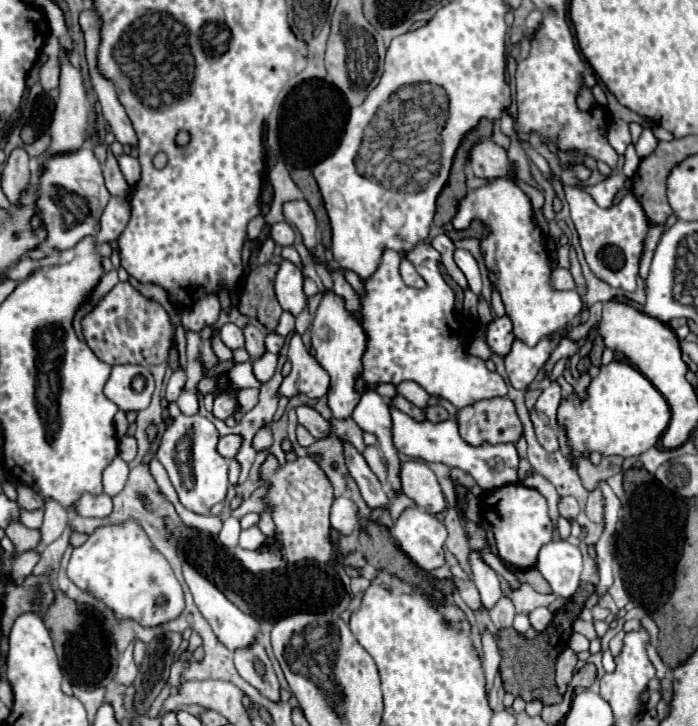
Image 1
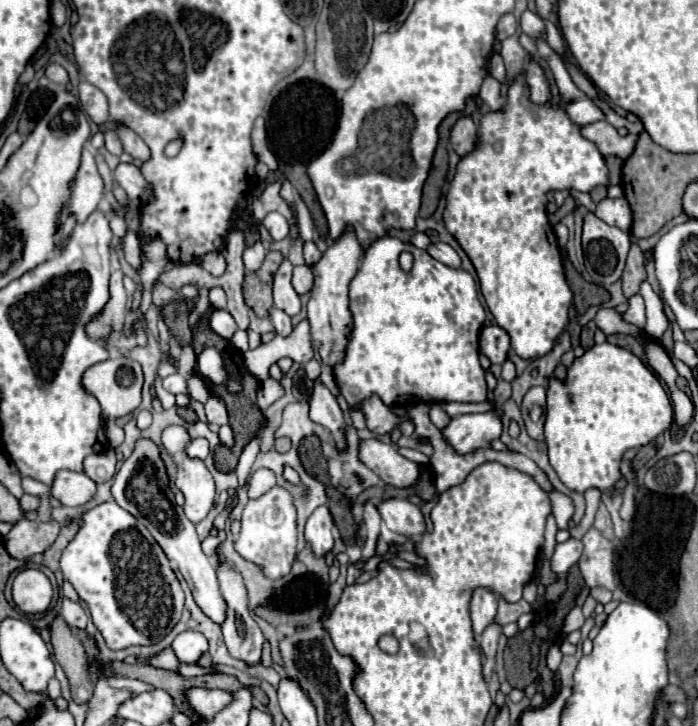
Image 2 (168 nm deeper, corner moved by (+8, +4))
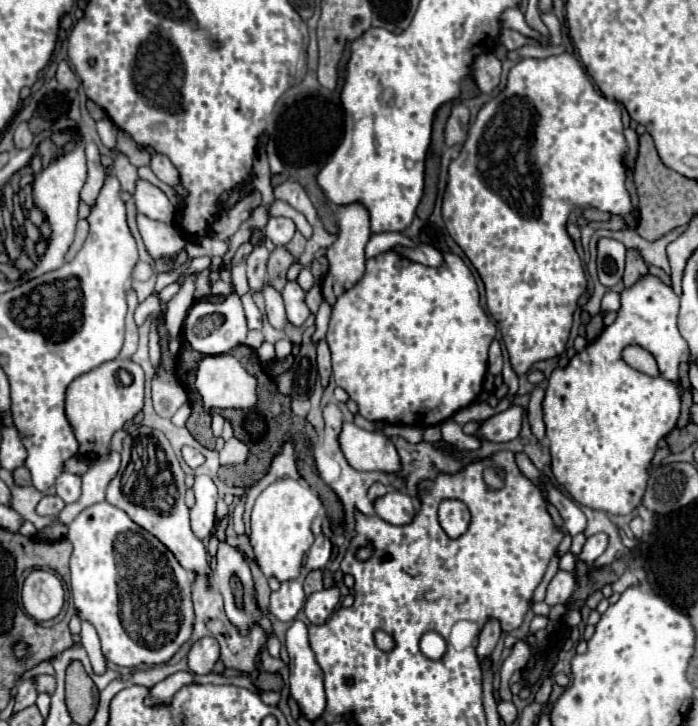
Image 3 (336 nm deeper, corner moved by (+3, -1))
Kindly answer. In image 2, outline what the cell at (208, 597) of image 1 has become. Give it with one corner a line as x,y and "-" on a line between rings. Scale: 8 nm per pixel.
148,437
138,439
130,457
124,459
122,467
114,475
110,491
112,491
114,501
122,509
132,513
152,533
152,537
158,541
158,545
162,547
166,557
174,563
174,567
178,567
178,571
184,575
188,587
192,589
192,595
194,595
196,603
200,605
200,609
212,621
222,623
224,613
226,613
226,603
224,603
220,587
218,587
216,571
214,571
212,563
208,561
208,557
200,549
200,539
198,539
194,523
188,521
188,517
184,515
184,509
180,505
176,505
176,501
174,501
166,465
160,457
160,445

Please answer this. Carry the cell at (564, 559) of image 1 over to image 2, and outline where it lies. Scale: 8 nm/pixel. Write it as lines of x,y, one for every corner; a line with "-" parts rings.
572,537
566,543
556,545
556,551
552,555
552,571
558,573
558,577
562,579
568,573
568,569
580,559
582,549
584,549
582,541
572,539

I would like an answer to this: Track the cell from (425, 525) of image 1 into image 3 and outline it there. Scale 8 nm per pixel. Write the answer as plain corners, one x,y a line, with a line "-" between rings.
387,492
385,496
375,500
373,508
379,518
383,518
385,522
395,524
395,526
411,524
413,516
415,516
413,498
403,492

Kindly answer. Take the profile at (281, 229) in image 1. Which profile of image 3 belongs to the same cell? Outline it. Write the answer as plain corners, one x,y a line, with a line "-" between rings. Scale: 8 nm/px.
271,216
267,226
265,226
265,236
275,244
275,246
285,246
295,234
295,224
291,218
283,216

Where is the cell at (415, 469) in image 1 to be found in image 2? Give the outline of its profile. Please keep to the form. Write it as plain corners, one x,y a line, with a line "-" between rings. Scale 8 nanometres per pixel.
360,439
358,457
388,485
410,487
418,481
420,467
402,457
394,449
394,445
384,443
380,439

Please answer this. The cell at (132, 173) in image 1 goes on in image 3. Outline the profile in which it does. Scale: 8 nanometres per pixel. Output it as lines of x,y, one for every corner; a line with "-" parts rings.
137,180
135,182
135,206
141,214
165,222
165,224
175,224
175,206
171,204
171,200
165,196
163,190
159,190
157,186
153,186
147,180

